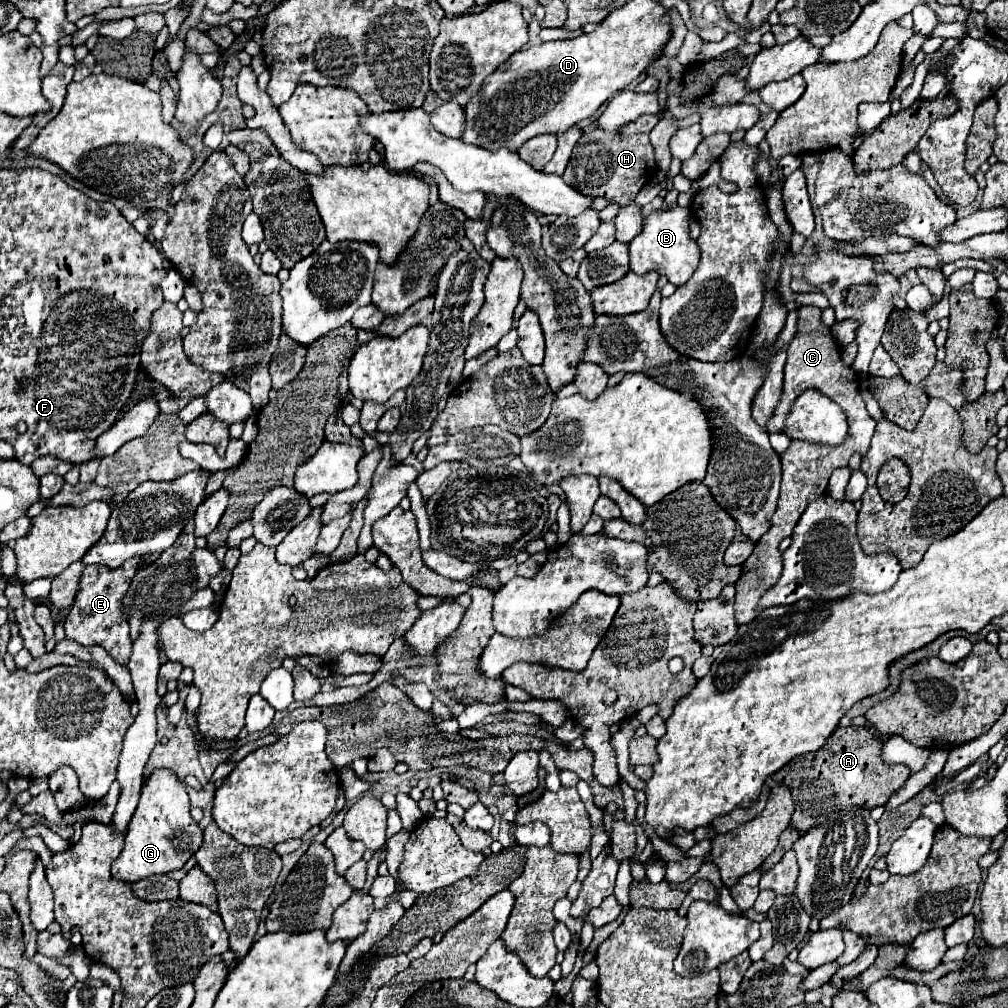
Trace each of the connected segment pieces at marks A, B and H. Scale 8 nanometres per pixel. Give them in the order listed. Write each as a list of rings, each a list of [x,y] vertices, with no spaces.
[[[848,726],[838,728],[826,746],[818,750],[818,754],[804,754],[790,760],[778,774],[774,774],[774,782],[786,784],[796,802],[796,810],[792,816],[792,826],[796,830],[806,832],[812,826],[818,826],[830,818],[832,812],[844,806],[866,806],[876,808],[884,806],[888,798],[898,792],[906,780],[910,778],[910,768],[902,764],[886,764],[882,760],[884,738],[864,726]]]
[[[672,208],[672,210],[658,210],[646,216],[644,230],[630,242],[630,270],[636,274],[658,272],[666,276],[670,284],[682,286],[694,274],[694,268],[700,262],[700,248],[696,240],[690,238],[688,228],[688,208]]]
[[[642,116],[616,132],[606,130],[592,130],[582,134],[578,144],[572,150],[568,168],[564,172],[564,180],[578,192],[586,196],[602,196],[614,200],[618,206],[628,206],[634,202],[636,194],[642,190],[644,184],[652,180],[658,166],[654,160],[654,148],[650,144],[650,130],[656,126],[658,116]]]

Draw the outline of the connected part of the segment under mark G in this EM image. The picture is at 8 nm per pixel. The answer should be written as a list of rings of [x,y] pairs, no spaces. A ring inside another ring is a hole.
[[[156,770],[142,786],[138,808],[130,820],[124,850],[112,864],[116,880],[134,884],[152,874],[168,874],[180,870],[198,850],[202,830],[190,816],[190,800],[186,786],[170,770]]]

